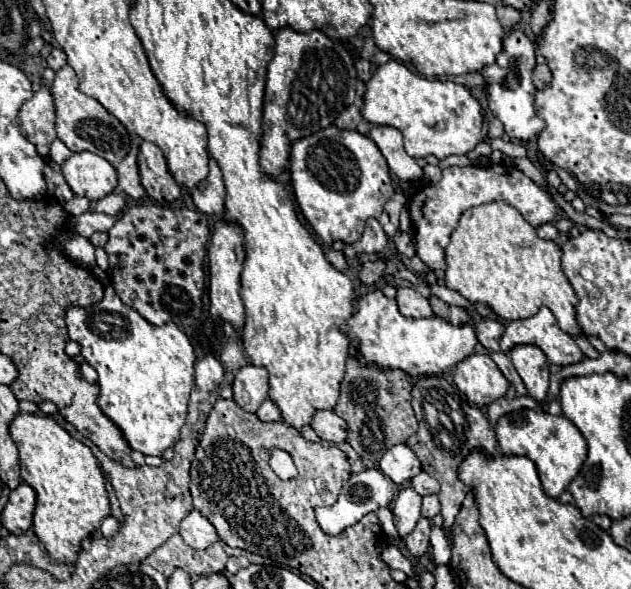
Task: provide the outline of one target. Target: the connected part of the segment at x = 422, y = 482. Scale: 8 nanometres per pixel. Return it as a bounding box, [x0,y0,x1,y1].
[410,472,440,496]

